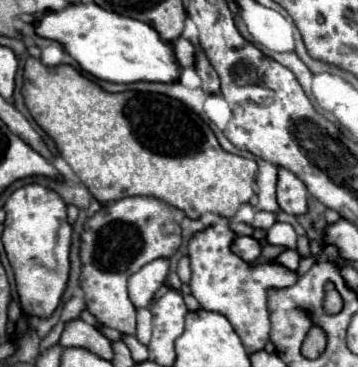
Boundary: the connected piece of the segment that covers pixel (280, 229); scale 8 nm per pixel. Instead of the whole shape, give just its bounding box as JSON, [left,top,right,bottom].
[266,222,296,248]

